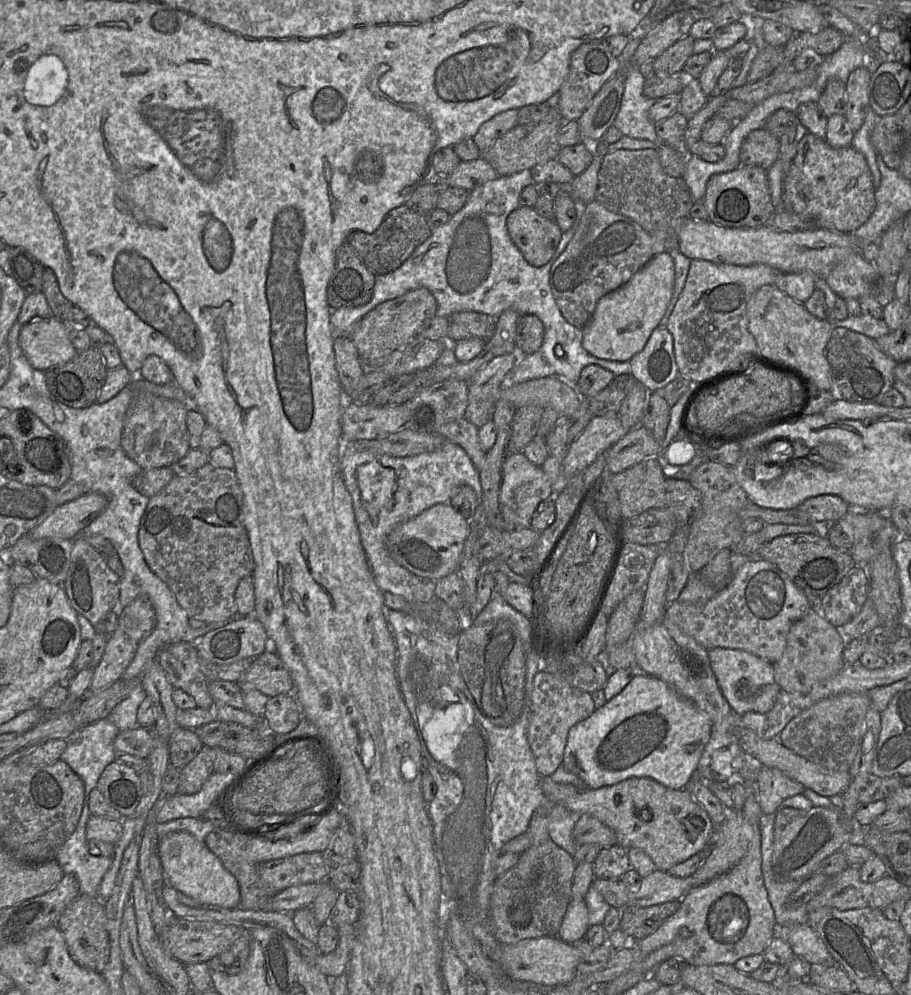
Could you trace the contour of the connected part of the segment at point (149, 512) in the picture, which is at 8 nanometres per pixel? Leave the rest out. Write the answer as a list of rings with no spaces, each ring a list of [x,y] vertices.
[[[208,462],[193,473],[174,475],[171,481],[158,494],[150,498],[140,521],[138,542],[149,569],[167,584],[178,604],[186,611],[189,618],[202,621],[206,625],[209,625],[215,622],[230,620],[238,615],[235,604],[235,591],[241,579],[252,575],[254,559],[249,537],[244,526],[243,493],[233,469],[216,467]]]

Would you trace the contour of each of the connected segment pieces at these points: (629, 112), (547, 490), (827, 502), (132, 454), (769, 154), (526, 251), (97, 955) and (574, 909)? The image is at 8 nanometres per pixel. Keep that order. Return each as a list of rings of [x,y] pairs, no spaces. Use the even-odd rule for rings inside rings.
[[[638,67],[628,70],[621,105],[612,125],[628,137],[659,142],[655,123],[649,118],[649,110],[658,100],[644,95],[645,81]]]
[[[511,452],[502,465],[499,495],[500,511],[507,525],[505,530],[530,527],[538,505],[551,497],[553,497],[552,485],[541,467],[531,463],[523,452]]]
[[[825,494],[806,499],[796,509],[812,522],[836,522],[850,512],[851,507],[839,496]]]
[[[138,393],[128,407],[121,446],[126,455],[141,469],[169,467],[183,458],[191,449],[186,425],[187,408],[184,404],[151,393]]]
[[[764,128],[751,131],[741,146],[741,165],[769,170],[780,155],[780,139]]]
[[[519,206],[506,218],[508,234],[532,266],[546,264],[554,254],[562,231],[555,220],[540,216],[533,207]]]
[[[79,894],[61,914],[56,926],[64,935],[72,959],[80,966],[101,974],[110,955],[106,915],[102,902],[96,897]]]
[[[572,899],[567,906],[557,937],[565,943],[574,944],[584,939],[589,927],[585,900]]]

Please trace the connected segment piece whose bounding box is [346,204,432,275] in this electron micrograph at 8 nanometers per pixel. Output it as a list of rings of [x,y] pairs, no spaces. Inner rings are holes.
[[[403,204],[389,211],[375,232],[353,231],[348,235],[346,243],[355,250],[373,274],[383,275],[400,267],[431,234],[426,216],[412,211]]]

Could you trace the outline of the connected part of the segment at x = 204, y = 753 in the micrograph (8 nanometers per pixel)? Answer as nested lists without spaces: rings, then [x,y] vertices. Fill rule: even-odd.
[[[203,745],[198,754],[181,769],[177,794],[197,793],[213,772],[213,749]]]

